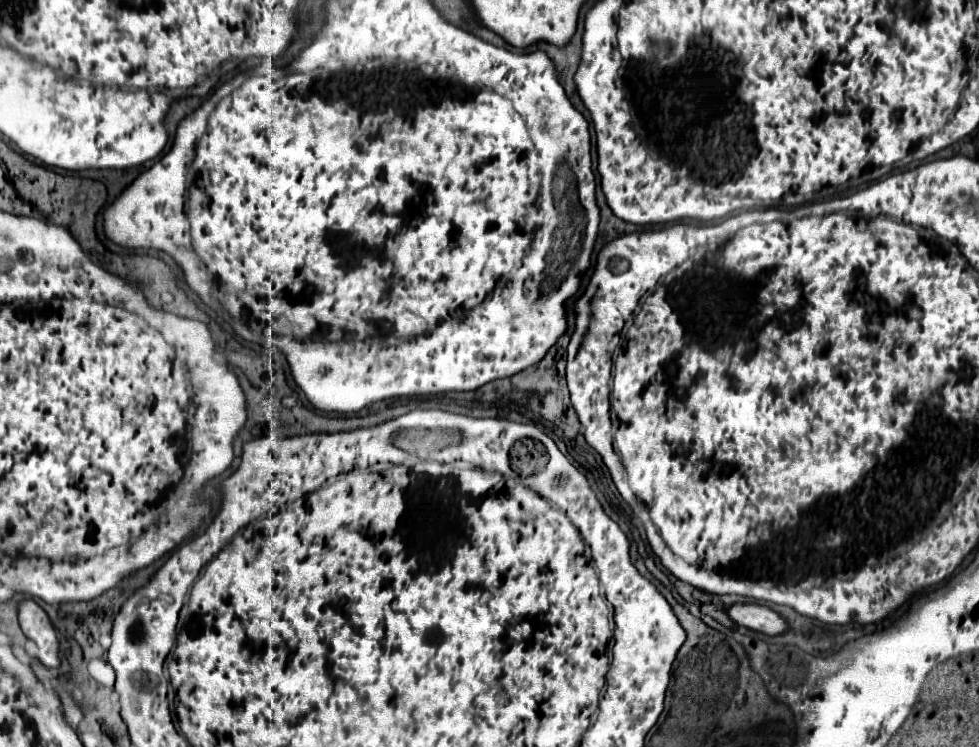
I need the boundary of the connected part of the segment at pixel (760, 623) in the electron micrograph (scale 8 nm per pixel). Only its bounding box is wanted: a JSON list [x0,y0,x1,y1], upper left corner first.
[727,604,791,636]

